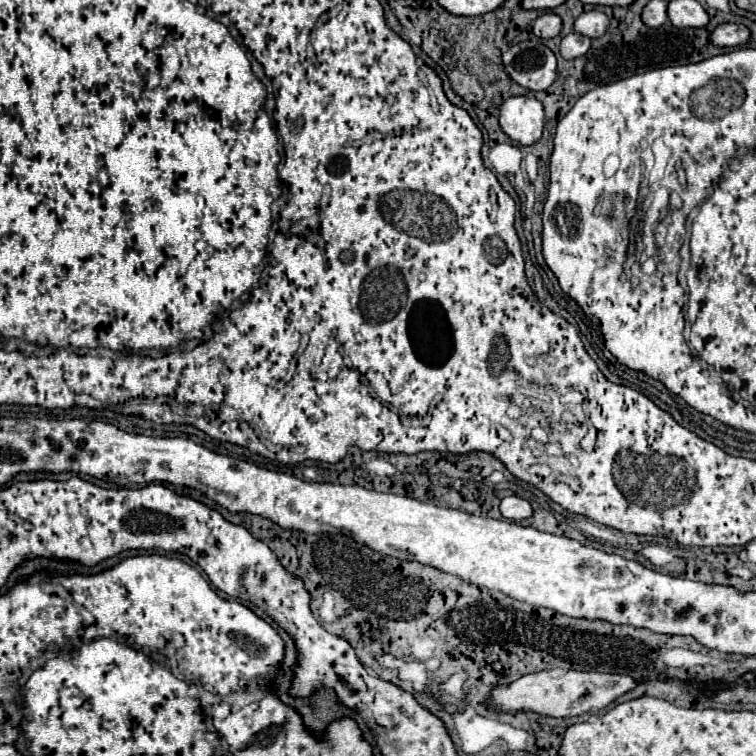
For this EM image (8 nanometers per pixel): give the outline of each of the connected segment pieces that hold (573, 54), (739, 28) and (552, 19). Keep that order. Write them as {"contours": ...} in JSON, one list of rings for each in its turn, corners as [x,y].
{"contours":[[[[568,33],[560,43],[560,55],[564,59],[582,57],[590,49],[590,43],[592,43],[590,37],[582,37],[580,33]]],[[[722,23],[712,33],[712,43],[718,47],[738,47],[750,39],[750,29],[746,25]]],[[[544,13],[534,21],[534,35],[540,39],[552,39],[560,33],[562,19],[556,13]]]]}

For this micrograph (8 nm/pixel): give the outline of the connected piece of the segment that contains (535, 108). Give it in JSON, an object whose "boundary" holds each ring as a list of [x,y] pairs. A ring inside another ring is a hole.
{"boundary":[[[508,97],[500,107],[500,127],[518,145],[532,145],[542,137],[544,107],[536,97]]]}

